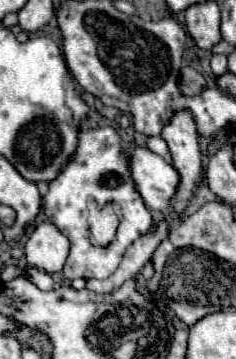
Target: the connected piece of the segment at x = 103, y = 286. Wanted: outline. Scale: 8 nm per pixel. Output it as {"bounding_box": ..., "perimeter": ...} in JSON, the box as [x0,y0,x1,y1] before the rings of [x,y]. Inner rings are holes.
{"bounding_box":[87,219,171,293],"perimeter":[[[169,219],[161,221],[153,233],[147,233],[147,235],[139,237],[135,243],[131,243],[131,247],[125,251],[123,261],[117,267],[117,271],[109,279],[103,279],[103,281],[89,279],[87,289],[95,291],[95,293],[111,293],[111,291],[119,289],[127,279],[135,279],[141,273],[141,269],[145,267],[145,263],[151,259],[157,245],[167,237],[169,227],[171,227]]]}

